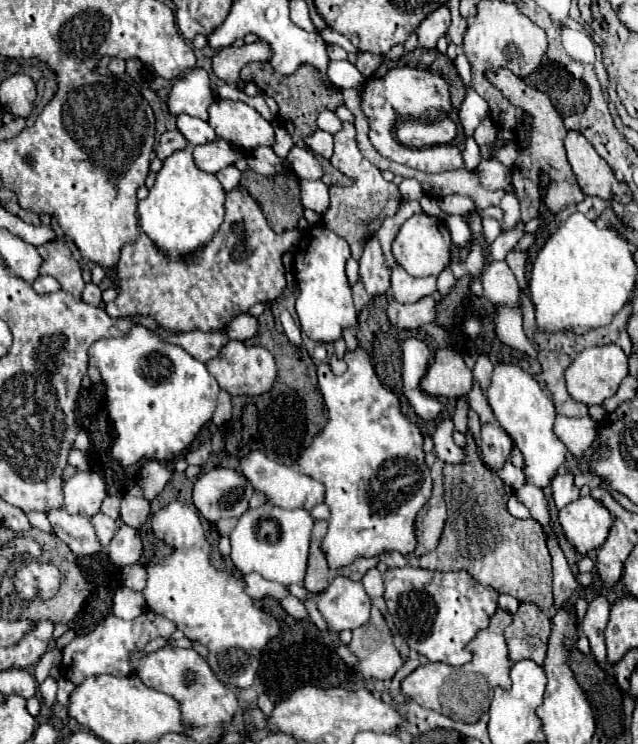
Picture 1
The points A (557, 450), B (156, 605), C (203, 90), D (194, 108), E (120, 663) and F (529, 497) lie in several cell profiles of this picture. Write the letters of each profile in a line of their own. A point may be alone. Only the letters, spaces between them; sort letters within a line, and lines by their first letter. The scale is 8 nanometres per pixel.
A
B
C D
E
F

